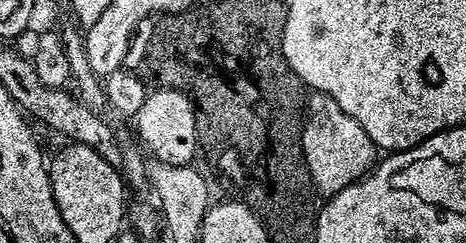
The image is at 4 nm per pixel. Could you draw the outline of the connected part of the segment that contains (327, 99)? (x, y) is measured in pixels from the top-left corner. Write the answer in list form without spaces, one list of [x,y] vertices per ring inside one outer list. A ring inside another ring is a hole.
[[[312,91],[306,99],[306,118],[300,134],[300,144],[304,150],[304,160],[317,192],[341,191],[346,185],[356,183],[372,170],[378,159],[378,148],[370,141],[366,129],[354,121],[334,101],[334,97]]]

